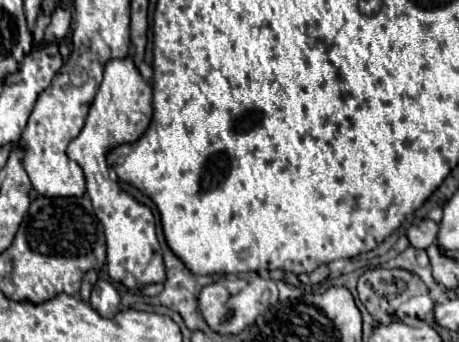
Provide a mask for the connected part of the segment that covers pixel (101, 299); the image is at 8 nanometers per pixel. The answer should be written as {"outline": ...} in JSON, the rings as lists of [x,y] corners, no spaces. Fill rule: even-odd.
{"outline":[[[97,280],[97,284],[91,290],[91,300],[89,304],[101,314],[101,316],[113,316],[113,312],[119,310],[119,294],[113,288],[109,280]]]}

